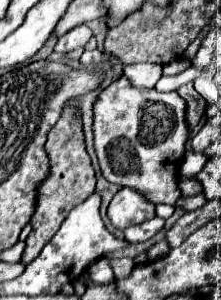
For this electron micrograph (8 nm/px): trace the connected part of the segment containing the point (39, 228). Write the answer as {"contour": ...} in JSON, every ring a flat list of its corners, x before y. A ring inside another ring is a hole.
{"contour":[[71,99,71,107,63,107,59,121,49,131,45,151,47,151,49,161,51,161,51,177,39,189,37,209,35,209,33,219,31,219,33,231,27,239,27,247,23,253,23,265,31,263,31,259,35,259,39,255,43,245,47,245,53,239,53,235,59,231,61,223,65,221,67,213,95,191,95,171,91,167,91,157,85,151,81,107,75,99],[67,115,69,115,69,123,67,123]]}

